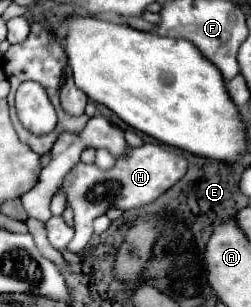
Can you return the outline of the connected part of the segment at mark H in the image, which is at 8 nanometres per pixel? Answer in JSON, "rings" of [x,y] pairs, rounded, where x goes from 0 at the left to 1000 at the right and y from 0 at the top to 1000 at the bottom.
{"rings":[[[586,463],[562,482],[522,482],[522,508],[466,521],[458,547],[434,560],[394,554],[378,534],[315,528],[259,580],[243,612],[267,632],[267,664],[299,691],[299,788],[267,795],[267,821],[315,827],[339,814],[339,795],[355,788],[363,723],[378,717],[378,704],[418,697],[418,684],[442,671],[514,684],[562,664],[594,664],[625,651],[689,599],[705,599],[737,573],[737,560],[745,560],[745,521],[729,521],[721,502],[657,489],[657,476],[610,463]]]}

